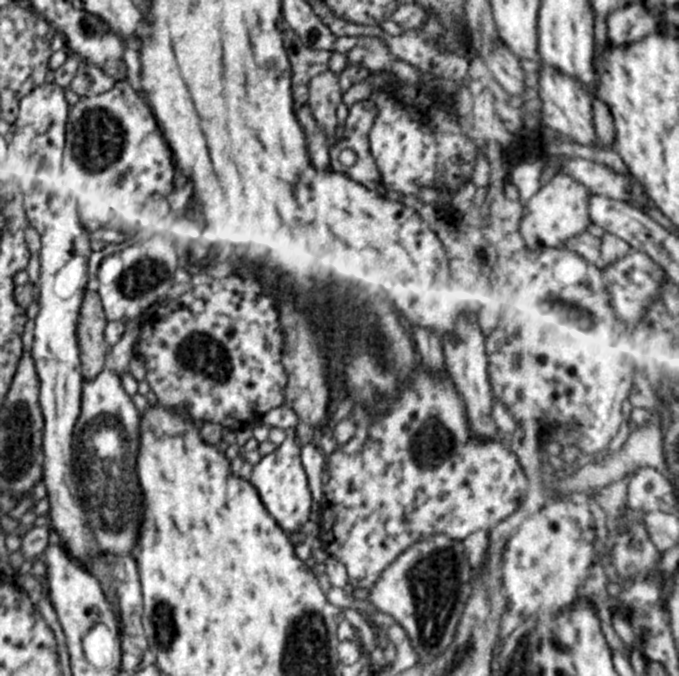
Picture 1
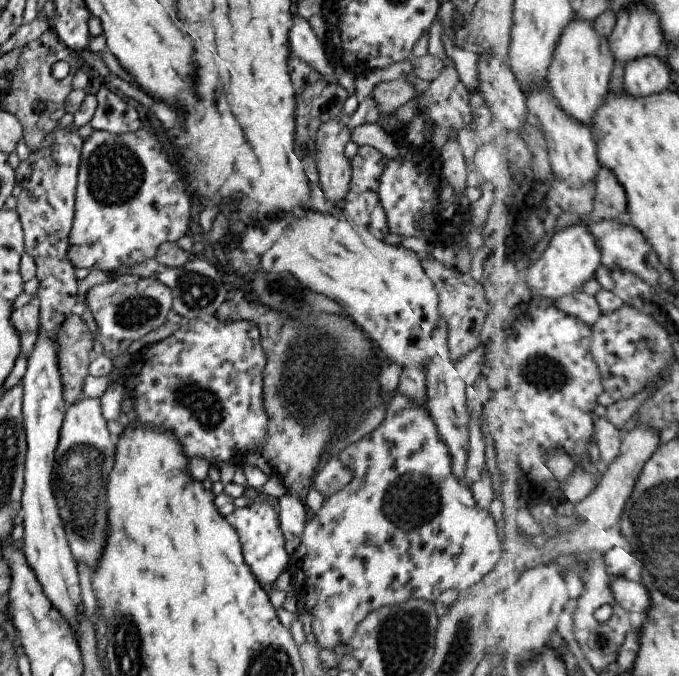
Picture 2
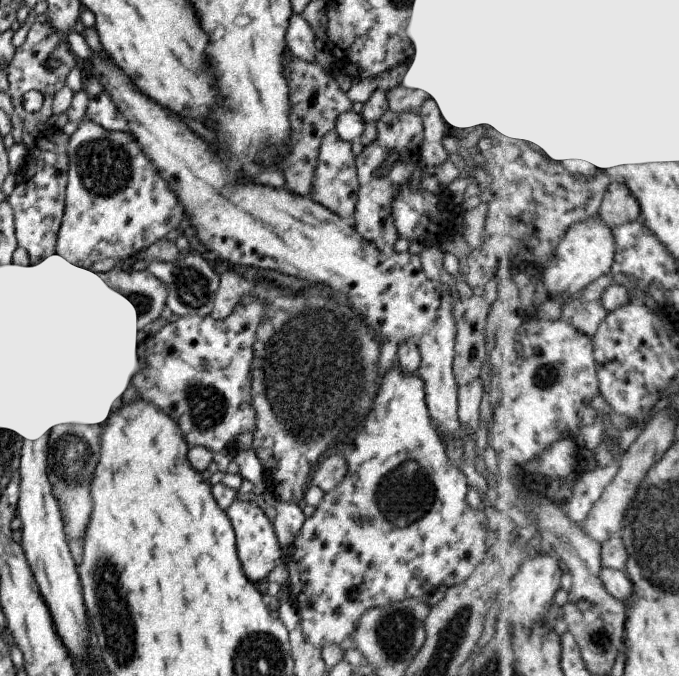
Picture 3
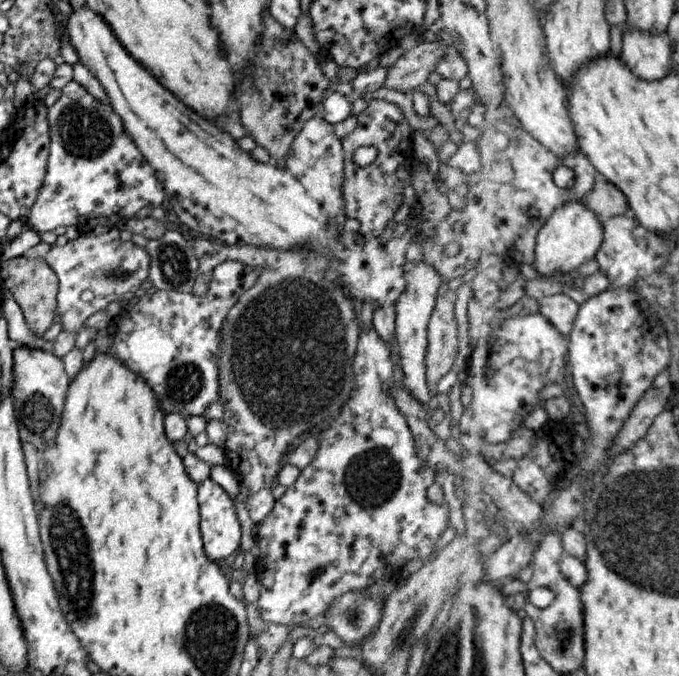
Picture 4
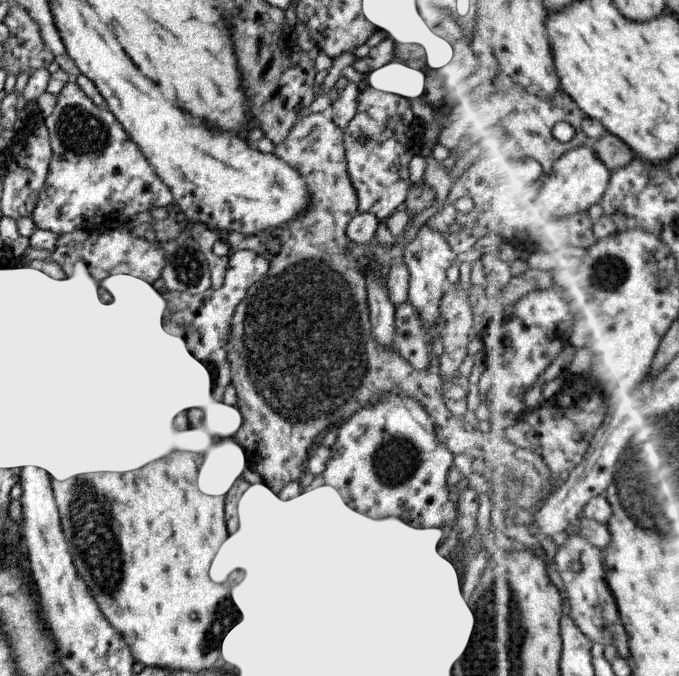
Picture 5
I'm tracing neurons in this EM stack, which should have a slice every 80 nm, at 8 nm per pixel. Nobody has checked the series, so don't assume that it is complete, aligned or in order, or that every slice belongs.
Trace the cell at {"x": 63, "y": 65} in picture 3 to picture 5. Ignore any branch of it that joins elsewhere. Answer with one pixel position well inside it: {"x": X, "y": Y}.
{"x": 24, "y": 51}

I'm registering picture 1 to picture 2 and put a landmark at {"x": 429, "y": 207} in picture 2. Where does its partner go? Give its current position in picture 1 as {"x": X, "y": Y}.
{"x": 425, "y": 159}

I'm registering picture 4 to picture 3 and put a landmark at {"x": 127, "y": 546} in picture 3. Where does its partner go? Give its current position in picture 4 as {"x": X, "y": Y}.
{"x": 93, "y": 515}

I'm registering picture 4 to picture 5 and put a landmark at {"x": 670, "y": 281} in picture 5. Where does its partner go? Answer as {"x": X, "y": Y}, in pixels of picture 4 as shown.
{"x": 662, "y": 333}

